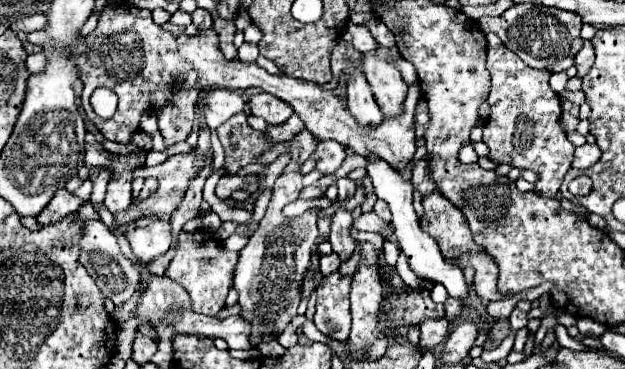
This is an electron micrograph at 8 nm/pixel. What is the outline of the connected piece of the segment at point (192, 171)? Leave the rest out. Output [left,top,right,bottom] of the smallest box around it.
[115,151,205,225]

